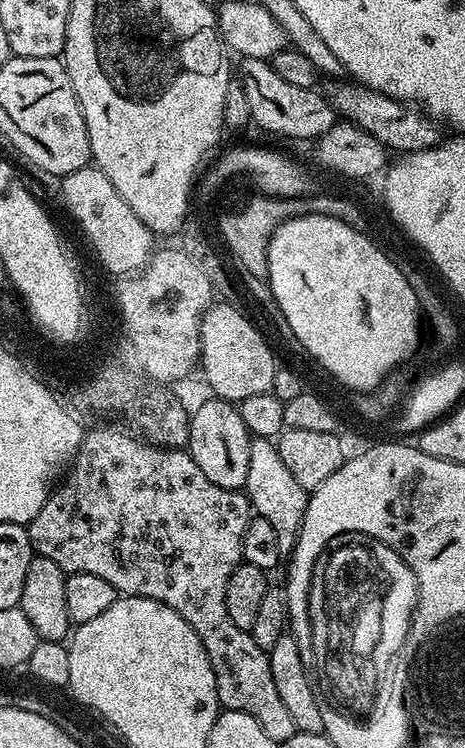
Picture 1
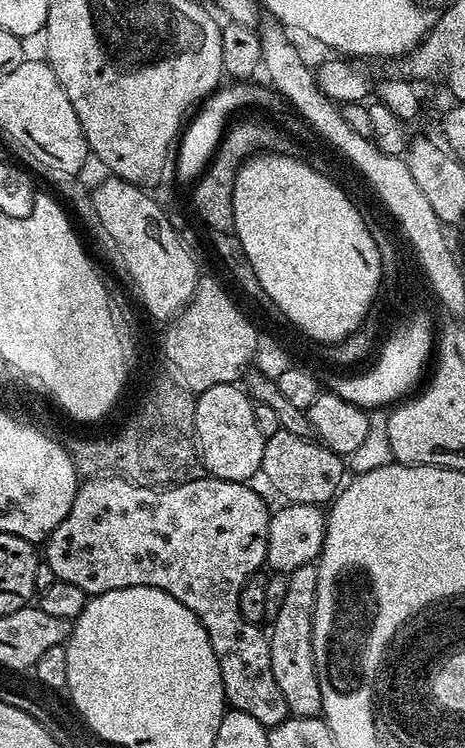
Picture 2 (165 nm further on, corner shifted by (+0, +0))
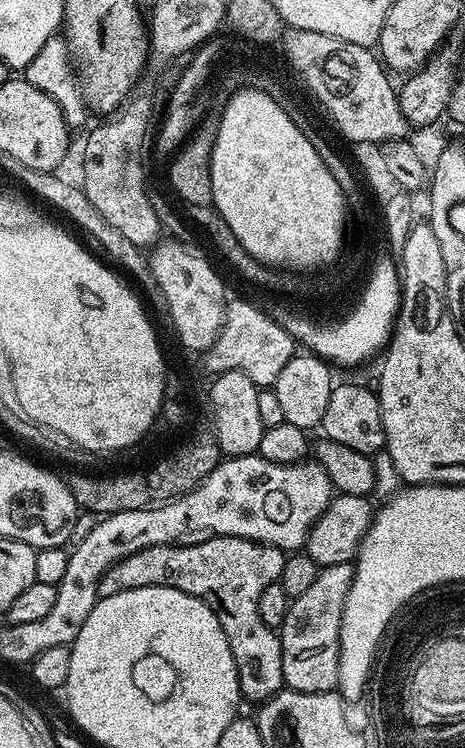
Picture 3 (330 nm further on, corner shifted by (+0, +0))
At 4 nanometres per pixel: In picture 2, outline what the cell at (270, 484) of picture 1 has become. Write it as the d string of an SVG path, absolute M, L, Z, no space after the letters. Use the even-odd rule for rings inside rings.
M315 563L298 566L298 570L287 573L286 598L278 614L271 617L272 632L268 636L270 646L270 670L278 681L278 690L286 697L286 706L293 716L320 716L322 712L322 690L319 688L317 660L314 658L312 641L312 619L314 602L318 594L319 567Z

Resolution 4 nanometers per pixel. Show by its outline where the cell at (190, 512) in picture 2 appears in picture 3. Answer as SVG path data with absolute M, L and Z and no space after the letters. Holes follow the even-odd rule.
M215 536L194 546L163 544L130 554L110 566L98 582L98 597L142 586L166 586L206 602L230 642L230 654L234 654L234 666L238 666L241 697L259 706L285 687L280 637L277 629L266 626L258 615L258 598L262 598L262 590L268 584L279 581L285 559L281 548L233 536Z

